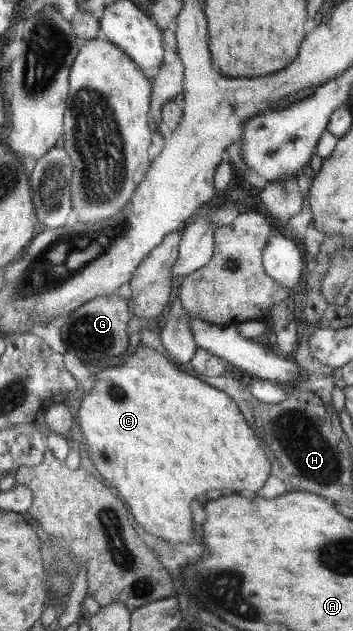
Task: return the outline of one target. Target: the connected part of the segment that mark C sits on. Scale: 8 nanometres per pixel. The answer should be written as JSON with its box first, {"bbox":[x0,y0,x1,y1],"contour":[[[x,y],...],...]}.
{"bbox":[77,345,269,542],"contour":[[[145,345],[136,348],[135,352],[128,356],[121,364],[114,366],[106,366],[95,375],[95,382],[91,386],[91,393],[87,393],[79,401],[79,408],[77,410],[77,424],[79,424],[79,432],[83,436],[83,448],[85,454],[91,461],[93,468],[97,470],[99,476],[109,485],[115,488],[116,493],[120,494],[123,502],[127,503],[127,508],[130,509],[131,516],[137,525],[141,525],[149,534],[156,536],[163,540],[170,540],[173,542],[189,542],[191,540],[191,514],[189,514],[189,500],[195,500],[195,496],[189,494],[201,494],[207,490],[259,490],[263,486],[269,474],[269,460],[263,456],[263,450],[259,450],[259,442],[253,436],[251,428],[245,424],[245,420],[241,418],[237,406],[231,402],[231,397],[211,385],[203,384],[201,380],[191,378],[189,374],[179,372],[169,360],[165,360],[161,354],[157,354],[151,348],[145,348]]]}

